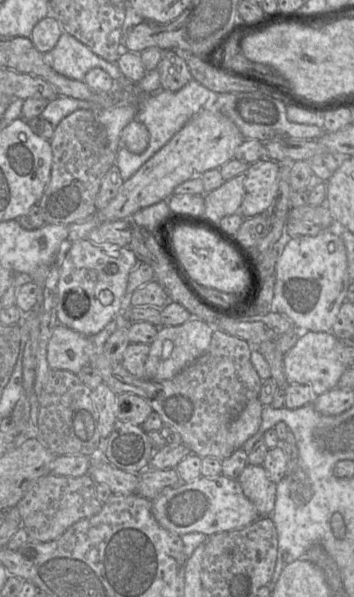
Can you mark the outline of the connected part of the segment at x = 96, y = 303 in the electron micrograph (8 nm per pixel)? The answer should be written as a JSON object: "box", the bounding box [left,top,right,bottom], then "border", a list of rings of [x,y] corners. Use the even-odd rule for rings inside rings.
{"box":[56,238,138,337],"border":[[[87,238],[73,242],[59,266],[56,304],[59,325],[85,337],[99,333],[124,309],[128,276],[138,264],[136,255],[128,247],[95,244]]]}

